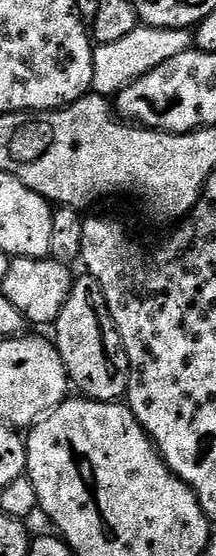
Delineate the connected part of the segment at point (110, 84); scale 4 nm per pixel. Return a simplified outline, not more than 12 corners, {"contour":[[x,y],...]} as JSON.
{"contour":[[139,25],[93,48],[93,91],[116,96],[190,50],[188,30]]}

